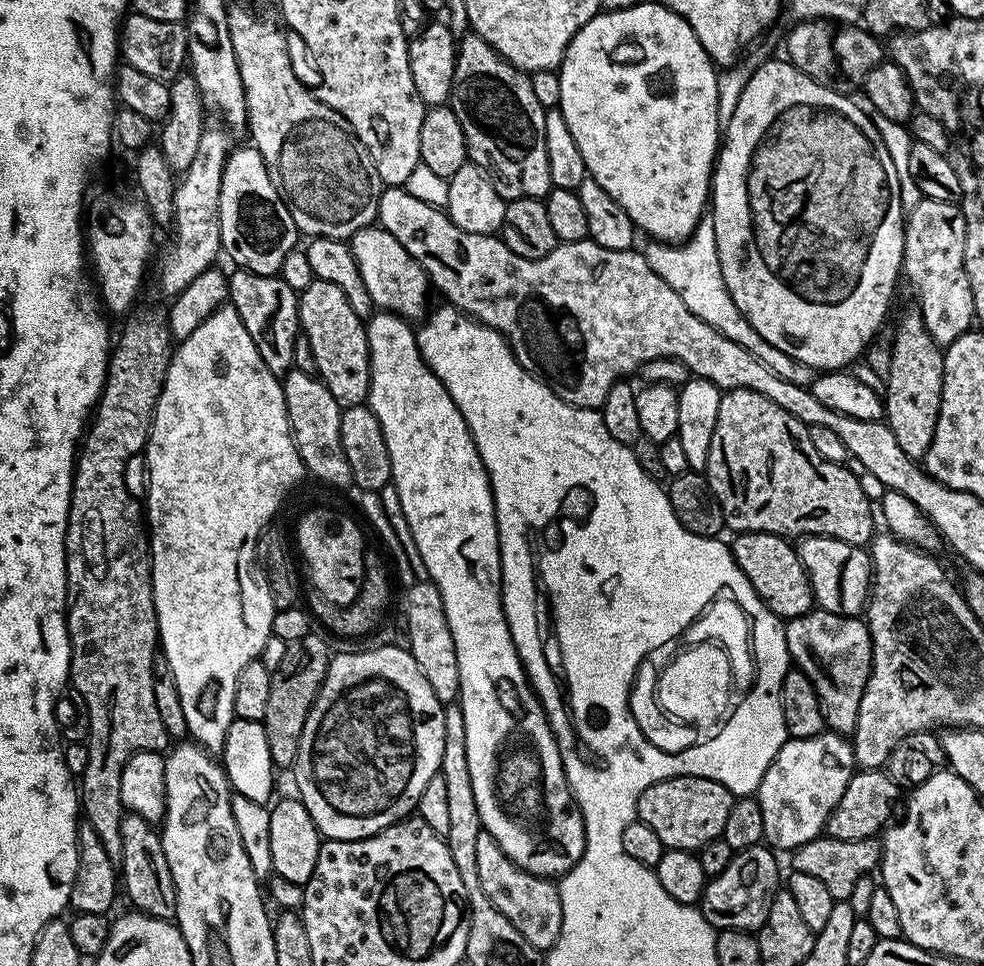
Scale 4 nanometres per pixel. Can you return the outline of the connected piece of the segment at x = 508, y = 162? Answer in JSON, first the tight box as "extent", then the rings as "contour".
{"extent":[450,34,552,201],"contour":[[[468,34],[459,41],[450,106],[458,122],[462,122],[469,161],[477,164],[491,178],[494,190],[498,190],[504,201],[531,196],[543,198],[552,191],[550,162],[546,158],[546,109],[534,94],[531,75],[506,62],[506,58],[502,58],[490,42],[475,34]]]}

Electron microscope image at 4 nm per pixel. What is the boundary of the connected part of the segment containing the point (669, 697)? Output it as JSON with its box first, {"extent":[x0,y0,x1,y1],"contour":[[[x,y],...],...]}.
{"extent":[658,642,733,729],"contour":[[[715,642],[688,644],[658,672],[658,702],[667,716],[697,729],[711,729],[725,719],[733,703],[732,663],[726,650]]]}

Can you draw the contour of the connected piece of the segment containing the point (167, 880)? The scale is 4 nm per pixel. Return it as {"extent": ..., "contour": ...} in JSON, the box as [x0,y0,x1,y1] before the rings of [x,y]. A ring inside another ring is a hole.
{"extent":[118,814,178,921],"contour":[[[125,814],[122,818],[122,854],[118,861],[118,876],[122,881],[122,892],[128,895],[137,913],[153,916],[159,920],[175,921],[178,910],[178,894],[174,890],[174,874],[170,874],[170,865],[166,862],[166,854],[162,850],[160,832],[146,818],[138,818]]]}

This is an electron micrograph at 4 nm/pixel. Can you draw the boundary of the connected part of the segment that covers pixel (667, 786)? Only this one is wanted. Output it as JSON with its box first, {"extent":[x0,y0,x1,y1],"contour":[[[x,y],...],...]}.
{"extent":[636,776,733,850],"contour":[[[675,776],[654,782],[654,786],[647,788],[638,798],[636,815],[650,826],[650,830],[654,830],[654,834],[658,834],[658,838],[662,838],[665,849],[699,850],[710,841],[721,839],[733,803],[732,792],[717,780]]]}

